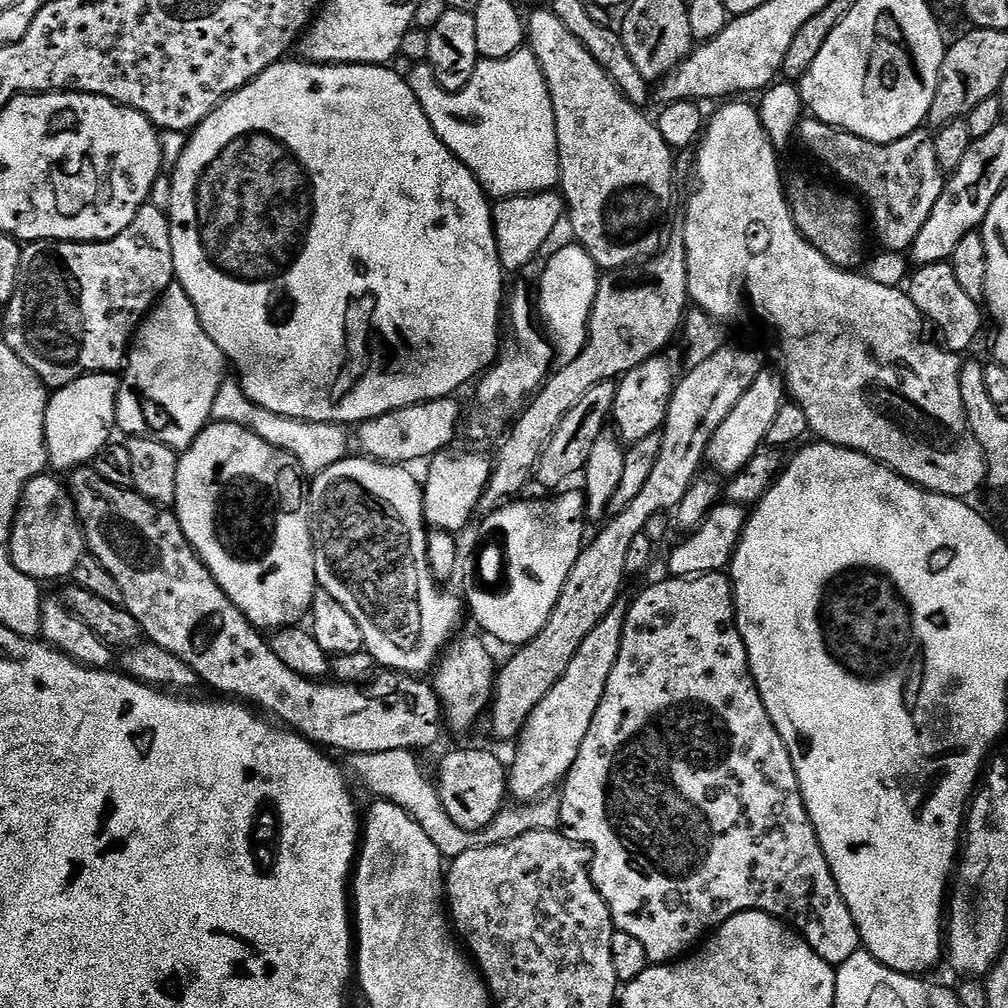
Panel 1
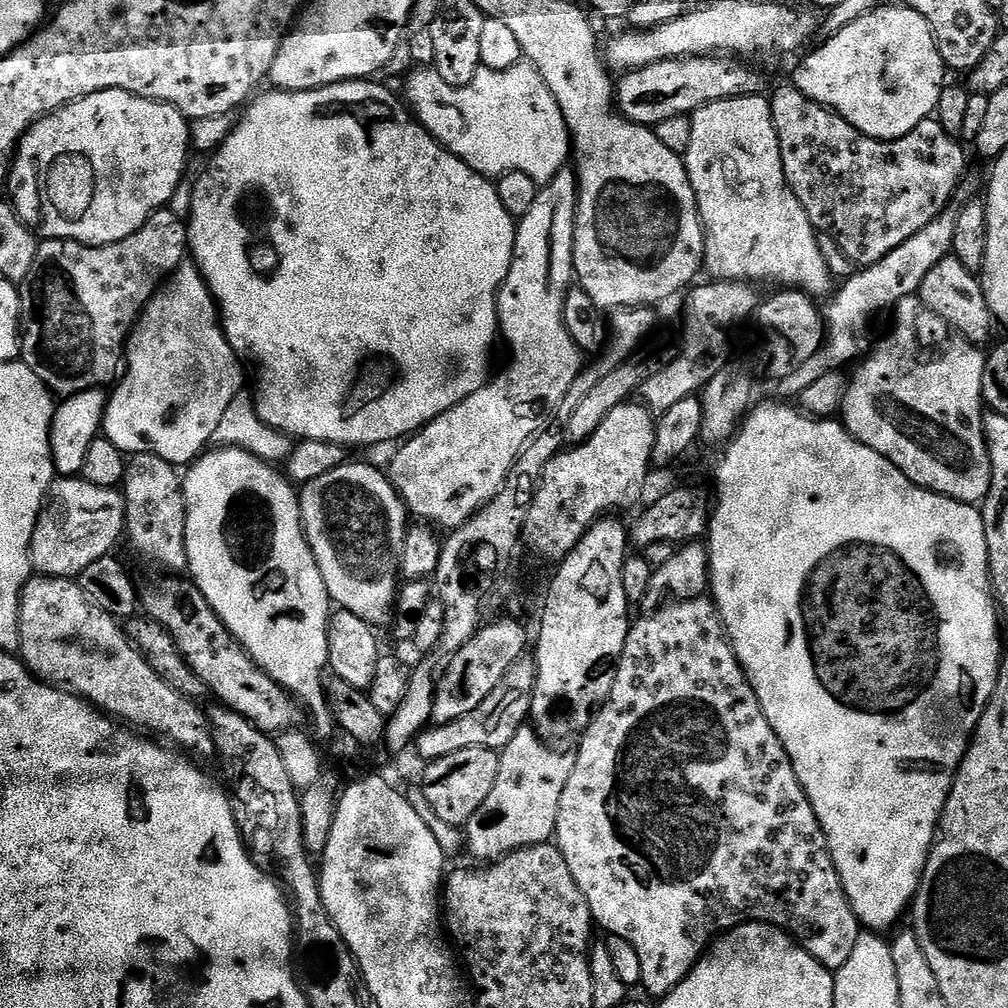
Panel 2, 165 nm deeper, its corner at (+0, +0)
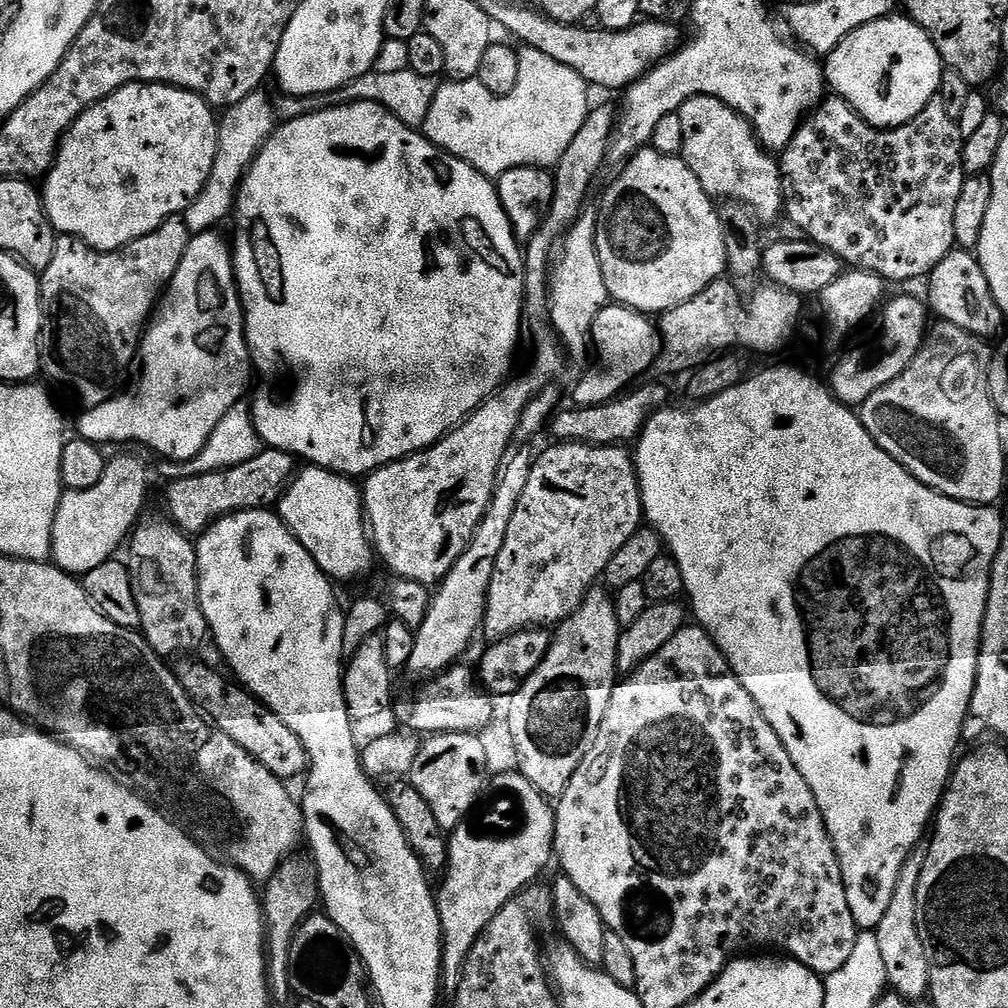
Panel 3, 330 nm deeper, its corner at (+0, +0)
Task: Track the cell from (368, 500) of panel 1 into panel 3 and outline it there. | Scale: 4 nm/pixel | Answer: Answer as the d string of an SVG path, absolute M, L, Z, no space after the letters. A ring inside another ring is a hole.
M304 466L284 491L278 505L284 525L306 546L310 558L333 581L352 580L374 561L374 545L364 515L362 488L355 479L340 476L325 468Z

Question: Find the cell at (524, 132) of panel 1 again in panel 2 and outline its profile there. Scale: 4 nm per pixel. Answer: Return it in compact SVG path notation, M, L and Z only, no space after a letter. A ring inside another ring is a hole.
M521 62L510 66L510 70L490 70L489 68L480 67L474 74L474 78L466 86L462 86L461 88L455 88L446 82L442 82L442 74L438 74L435 67L416 66L408 72L403 83L405 83L405 93L403 92L403 95L406 97L407 107L411 109L423 128L428 131L445 150L450 154L454 154L462 162L466 162L466 166L470 166L474 171L480 173L481 176L499 178L507 172L521 172L532 179L536 185L543 186L550 183L554 178L554 174L558 174L558 170L562 170L569 163L570 137L566 122L562 118L562 110L558 106L558 102L554 102L554 94L550 94L550 86L546 86L546 82L542 82L542 74L538 74L538 70L532 64Z

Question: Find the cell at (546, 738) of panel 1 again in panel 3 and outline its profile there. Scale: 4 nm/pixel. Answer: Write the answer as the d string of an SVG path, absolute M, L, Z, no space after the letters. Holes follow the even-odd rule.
M519 770L495 776L474 815L469 814L447 837L448 867L444 885L438 888L438 903L444 943L440 986L448 994L462 986L466 958L470 958L482 930L494 922L494 914L529 884L539 881L544 867L554 860L556 813L549 797L542 795Z

